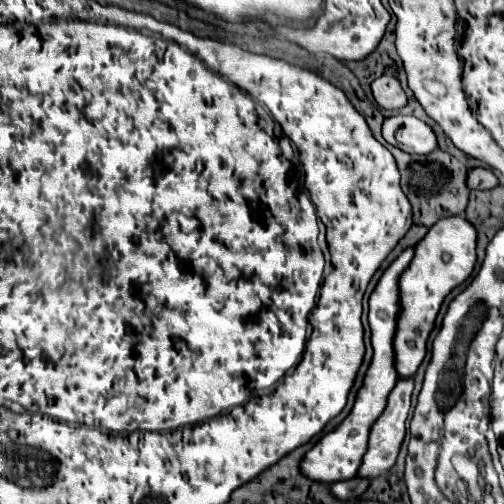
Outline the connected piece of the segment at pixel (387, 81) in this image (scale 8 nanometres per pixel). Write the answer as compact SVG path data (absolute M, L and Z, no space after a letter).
M392 74L380 76L372 82L372 94L380 108L384 110L400 110L408 104L408 98L400 86L400 80Z

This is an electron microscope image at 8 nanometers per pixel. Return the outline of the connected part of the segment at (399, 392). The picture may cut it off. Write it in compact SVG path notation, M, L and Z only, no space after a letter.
M410 376L408 378L400 378L396 382L394 390L388 396L386 410L382 412L382 416L376 420L376 424L370 430L368 452L366 452L364 460L362 460L362 468L358 470L358 476L362 476L362 478L376 478L376 476L388 472L394 466L398 450L400 450L400 444L404 440L404 434L406 434L406 418L408 418L408 412L410 412L412 390L414 390L414 378L410 378Z

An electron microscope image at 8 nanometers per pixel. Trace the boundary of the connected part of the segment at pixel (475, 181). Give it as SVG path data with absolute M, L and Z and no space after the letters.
M474 168L468 172L468 188L470 190L490 190L496 188L500 182L488 168Z

